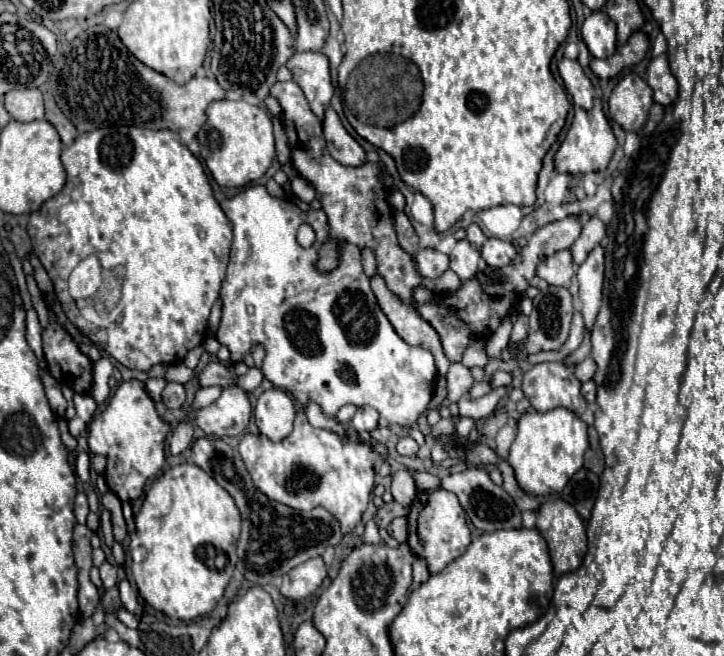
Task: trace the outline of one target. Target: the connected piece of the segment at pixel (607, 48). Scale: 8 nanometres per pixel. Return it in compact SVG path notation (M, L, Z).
M604 11L586 17L582 25L582 39L596 59L606 59L616 49L616 25Z

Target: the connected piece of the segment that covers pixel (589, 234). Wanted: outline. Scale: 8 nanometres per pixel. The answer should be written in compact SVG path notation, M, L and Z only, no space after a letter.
M590 217L590 219L584 223L584 227L582 227L580 237L578 237L578 239L574 241L574 245L570 247L574 267L578 267L578 265L588 257L588 253L590 253L596 245L600 245L600 241L604 239L604 235L606 235L604 223L602 223L598 217Z

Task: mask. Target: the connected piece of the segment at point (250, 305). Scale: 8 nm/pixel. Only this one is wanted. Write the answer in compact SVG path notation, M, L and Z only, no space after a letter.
M252 185L240 191L236 197L222 203L222 211L234 223L234 239L228 273L220 291L222 321L216 339L220 345L228 347L230 361L242 361L244 355L260 343L266 349L262 363L264 377L276 387L288 391L302 407L318 403L326 417L334 417L346 403L354 403L356 407L370 405L380 413L382 425L412 427L432 399L436 381L434 357L424 347L408 345L394 331L370 289L370 279L360 263L360 249L342 243L338 267L332 271L316 269L318 253L322 245L330 241L326 213L312 211L316 243L304 249L296 241L296 231L304 221L304 213L286 197L272 197L264 185Z

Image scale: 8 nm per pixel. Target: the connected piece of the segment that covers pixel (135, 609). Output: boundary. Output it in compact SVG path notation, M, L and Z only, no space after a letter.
M124 579L124 581L120 581L118 587L120 587L120 599L122 599L122 605L124 605L132 615L142 617L142 615L144 615L144 607L138 603L138 595L132 591L130 583Z

